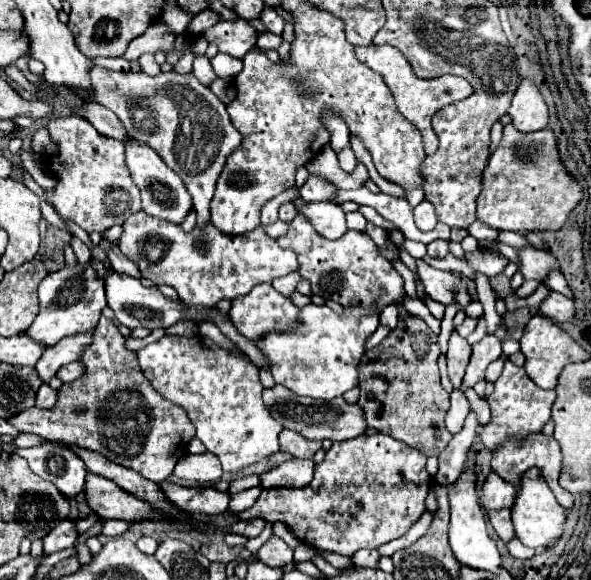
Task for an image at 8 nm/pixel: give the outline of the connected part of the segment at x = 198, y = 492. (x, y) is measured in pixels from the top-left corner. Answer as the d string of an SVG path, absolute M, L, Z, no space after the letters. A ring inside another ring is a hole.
M162 482L164 494L180 506L180 510L190 514L222 514L228 510L230 494L218 492L214 486L202 484L202 486L176 486L172 482Z

